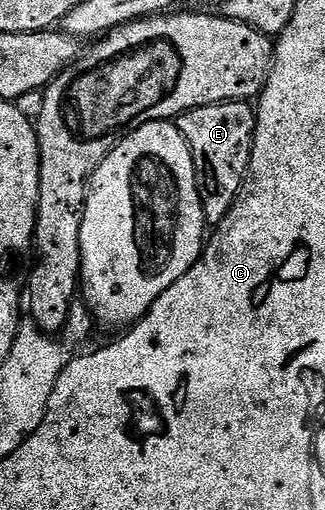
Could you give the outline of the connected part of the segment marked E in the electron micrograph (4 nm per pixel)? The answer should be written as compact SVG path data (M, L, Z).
M245 101L212 103L177 116L176 125L193 154L197 170L197 188L206 224L216 225L227 217L237 199L249 170L249 154L253 152L253 130L257 124L254 108Z

